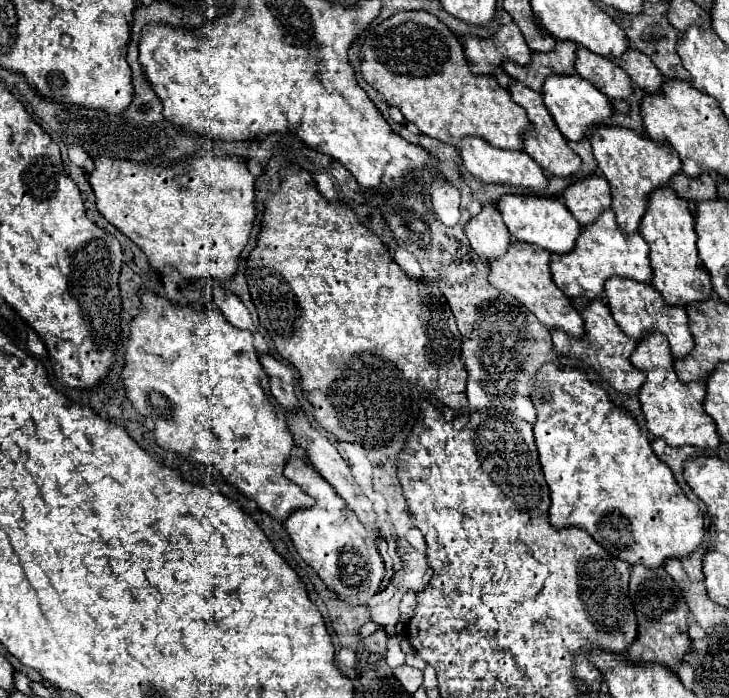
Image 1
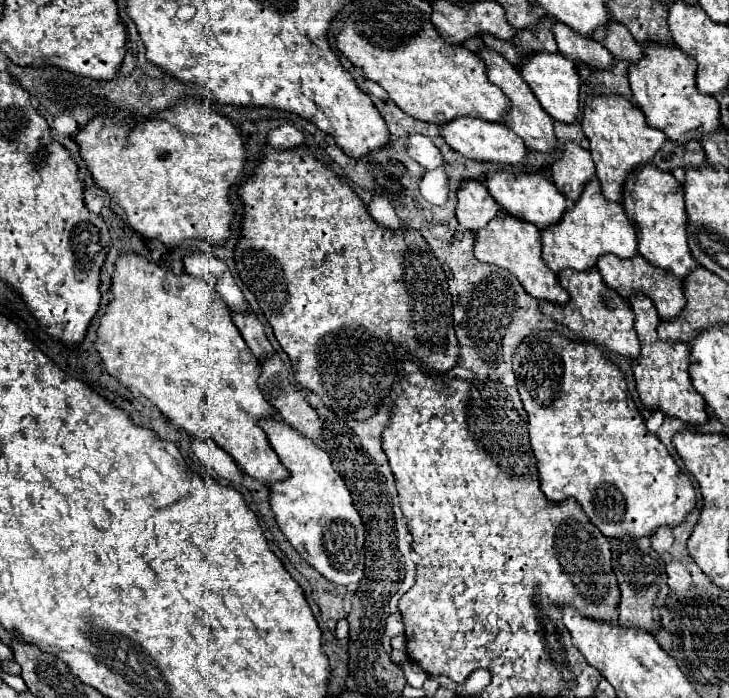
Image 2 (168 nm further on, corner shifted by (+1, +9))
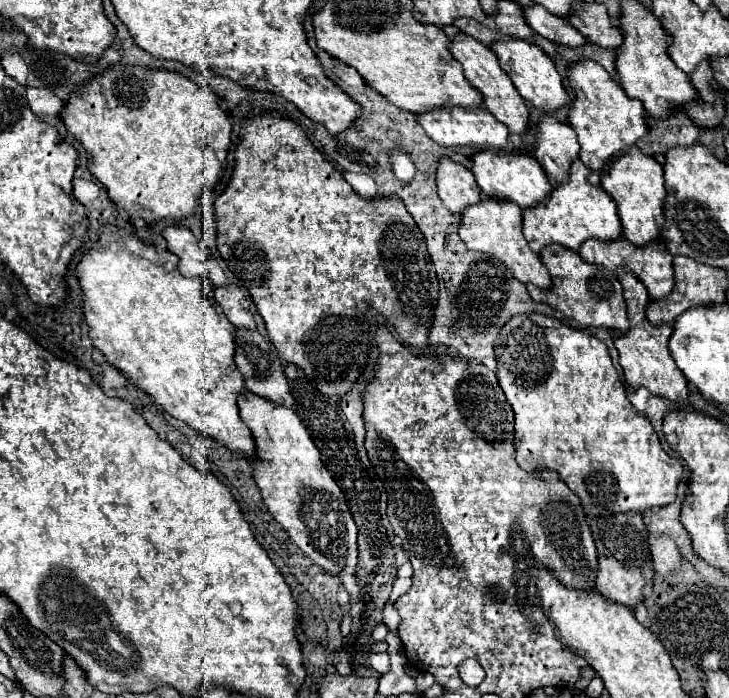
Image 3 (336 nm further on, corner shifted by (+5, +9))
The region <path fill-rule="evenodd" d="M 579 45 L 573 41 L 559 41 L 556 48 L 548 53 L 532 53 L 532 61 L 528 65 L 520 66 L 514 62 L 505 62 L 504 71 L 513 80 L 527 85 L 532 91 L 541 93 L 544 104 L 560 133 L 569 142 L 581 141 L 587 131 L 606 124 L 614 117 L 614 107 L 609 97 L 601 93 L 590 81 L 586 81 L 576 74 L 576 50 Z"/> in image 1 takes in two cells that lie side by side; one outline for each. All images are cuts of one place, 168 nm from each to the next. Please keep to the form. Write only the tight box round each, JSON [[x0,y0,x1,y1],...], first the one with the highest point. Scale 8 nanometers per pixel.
[[504,41,579,92],[541,74,615,142]]

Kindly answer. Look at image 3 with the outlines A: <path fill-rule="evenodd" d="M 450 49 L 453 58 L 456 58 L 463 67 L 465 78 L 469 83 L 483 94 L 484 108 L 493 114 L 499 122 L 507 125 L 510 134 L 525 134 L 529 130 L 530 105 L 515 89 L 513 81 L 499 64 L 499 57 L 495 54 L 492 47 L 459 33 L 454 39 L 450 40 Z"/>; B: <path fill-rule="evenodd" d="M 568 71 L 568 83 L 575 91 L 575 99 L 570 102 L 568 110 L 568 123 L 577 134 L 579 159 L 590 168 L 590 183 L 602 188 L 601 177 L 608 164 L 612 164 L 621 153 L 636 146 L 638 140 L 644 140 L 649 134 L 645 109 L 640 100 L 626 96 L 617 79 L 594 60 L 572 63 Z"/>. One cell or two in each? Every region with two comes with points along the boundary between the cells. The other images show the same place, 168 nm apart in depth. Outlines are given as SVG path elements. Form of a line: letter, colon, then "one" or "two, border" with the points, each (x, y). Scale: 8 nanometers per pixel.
A: one
B: one

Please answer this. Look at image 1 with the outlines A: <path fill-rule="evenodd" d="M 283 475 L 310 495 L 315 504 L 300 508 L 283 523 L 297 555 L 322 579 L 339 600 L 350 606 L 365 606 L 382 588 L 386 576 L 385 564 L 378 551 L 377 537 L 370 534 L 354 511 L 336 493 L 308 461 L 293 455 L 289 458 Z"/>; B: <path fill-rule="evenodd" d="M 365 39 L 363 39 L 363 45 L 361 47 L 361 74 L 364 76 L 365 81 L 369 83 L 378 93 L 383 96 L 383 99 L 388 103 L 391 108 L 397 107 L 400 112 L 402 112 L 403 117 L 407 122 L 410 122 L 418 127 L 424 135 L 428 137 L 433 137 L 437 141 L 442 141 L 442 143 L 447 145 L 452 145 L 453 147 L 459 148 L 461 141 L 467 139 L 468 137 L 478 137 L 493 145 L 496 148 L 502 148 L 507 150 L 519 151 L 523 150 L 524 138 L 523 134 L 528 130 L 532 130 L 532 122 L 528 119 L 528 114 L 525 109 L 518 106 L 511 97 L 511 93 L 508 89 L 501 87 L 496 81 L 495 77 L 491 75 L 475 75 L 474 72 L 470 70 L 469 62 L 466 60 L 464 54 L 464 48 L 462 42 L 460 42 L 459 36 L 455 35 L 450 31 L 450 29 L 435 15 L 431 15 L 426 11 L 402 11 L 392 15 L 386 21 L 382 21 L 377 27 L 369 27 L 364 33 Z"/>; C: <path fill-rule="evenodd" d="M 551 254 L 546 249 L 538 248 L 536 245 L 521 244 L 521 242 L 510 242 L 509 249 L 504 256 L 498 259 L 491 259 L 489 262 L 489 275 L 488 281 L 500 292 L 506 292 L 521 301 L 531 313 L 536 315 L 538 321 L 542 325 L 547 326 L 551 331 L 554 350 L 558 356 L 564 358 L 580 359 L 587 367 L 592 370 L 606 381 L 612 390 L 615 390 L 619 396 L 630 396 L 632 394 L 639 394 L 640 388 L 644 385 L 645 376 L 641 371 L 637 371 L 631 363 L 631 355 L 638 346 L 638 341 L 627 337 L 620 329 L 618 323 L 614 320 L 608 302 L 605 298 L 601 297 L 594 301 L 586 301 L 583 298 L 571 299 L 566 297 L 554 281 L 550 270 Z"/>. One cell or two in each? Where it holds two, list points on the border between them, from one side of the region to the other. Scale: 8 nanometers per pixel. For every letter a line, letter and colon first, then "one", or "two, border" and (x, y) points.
A: one
B: one
C: two, border (571, 299), (573, 307), (583, 321), (584, 334), (573, 337), (558, 328), (552, 332)

